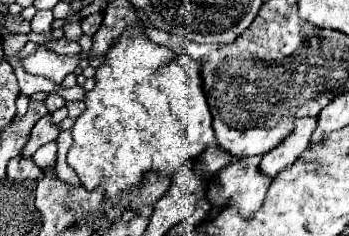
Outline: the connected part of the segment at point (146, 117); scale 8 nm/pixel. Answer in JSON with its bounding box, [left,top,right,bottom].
[67,27,217,201]

